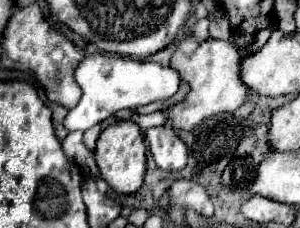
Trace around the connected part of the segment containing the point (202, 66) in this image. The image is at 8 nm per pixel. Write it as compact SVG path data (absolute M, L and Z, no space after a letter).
M205 40L193 54L175 52L171 58L171 66L179 72L181 80L185 80L191 86L191 92L181 104L167 110L169 122L175 128L191 130L207 116L235 112L241 104L245 104L253 96L253 92L249 92L249 88L245 88L245 84L241 82L241 60L243 58L239 50L225 40Z

